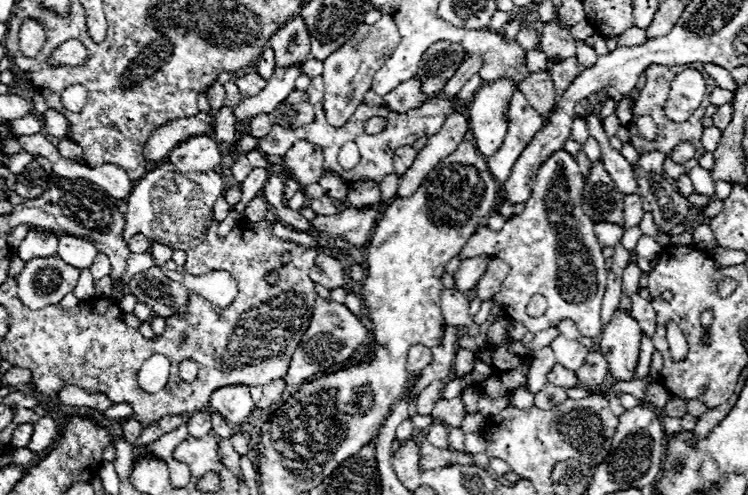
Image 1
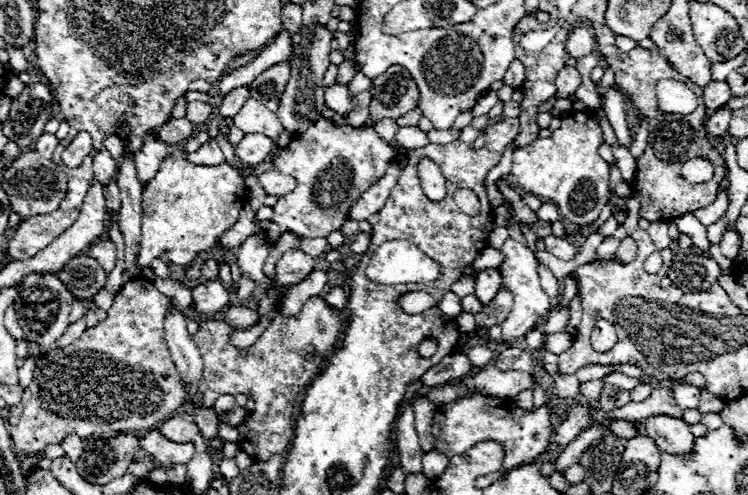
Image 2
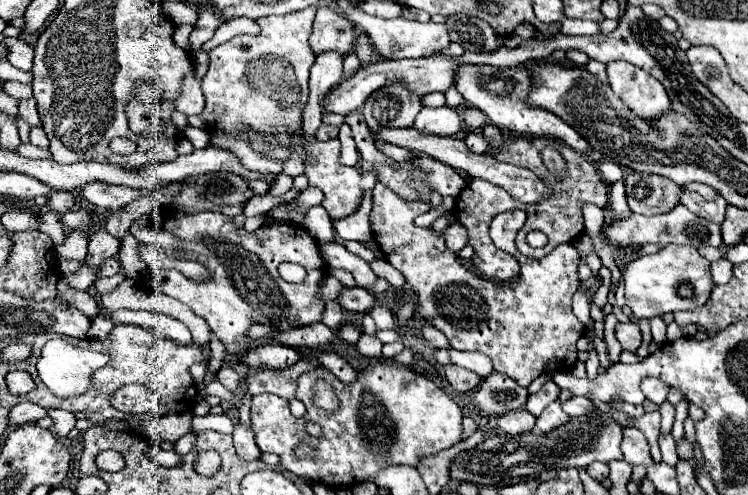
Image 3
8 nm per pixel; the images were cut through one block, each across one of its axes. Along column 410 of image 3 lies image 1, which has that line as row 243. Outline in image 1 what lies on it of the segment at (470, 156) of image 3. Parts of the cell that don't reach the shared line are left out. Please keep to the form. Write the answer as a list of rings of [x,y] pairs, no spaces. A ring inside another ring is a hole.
[[[138,234],[134,236],[130,242],[128,242],[128,248],[132,254],[144,254],[144,252],[150,252],[150,246],[152,242],[144,236],[144,234]]]

